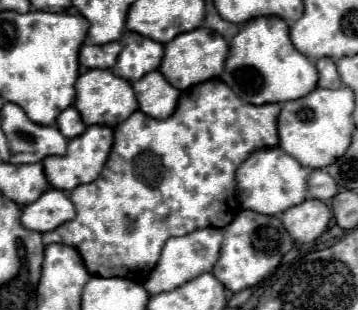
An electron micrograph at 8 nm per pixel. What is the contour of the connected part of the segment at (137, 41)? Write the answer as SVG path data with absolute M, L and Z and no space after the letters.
M129 33L121 39L123 51L119 53L119 59L111 71L127 81L137 81L145 73L151 73L159 67L163 59L163 45L155 43L153 39L147 39L143 35Z

